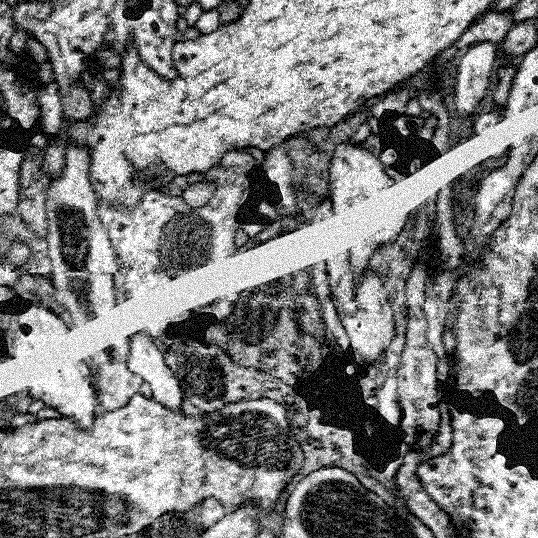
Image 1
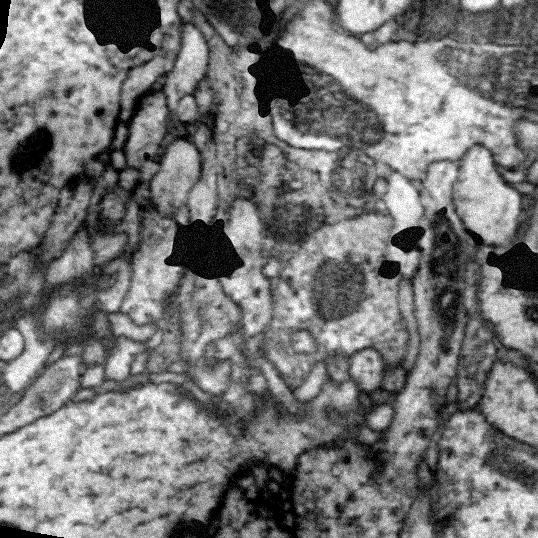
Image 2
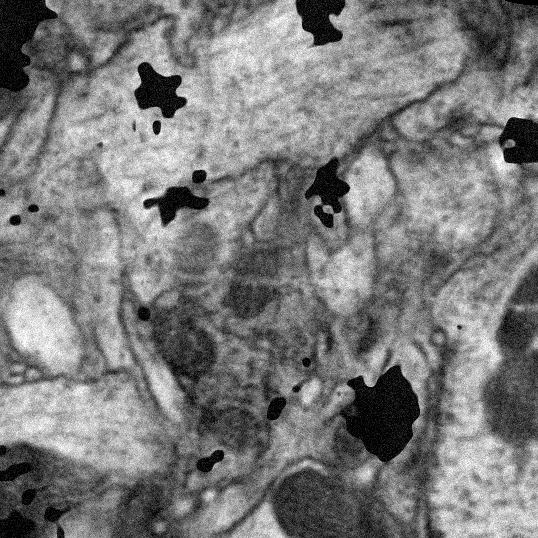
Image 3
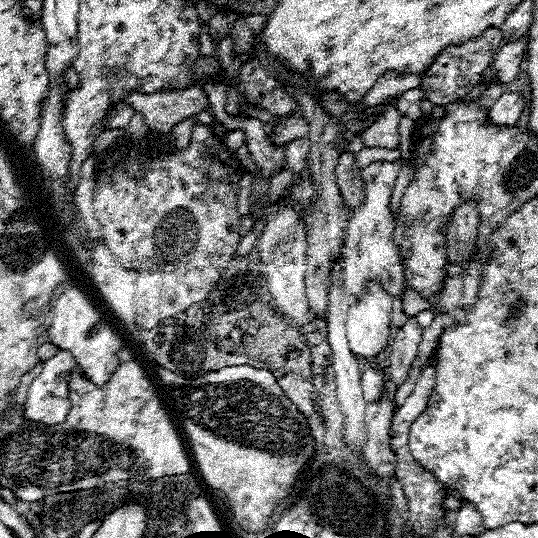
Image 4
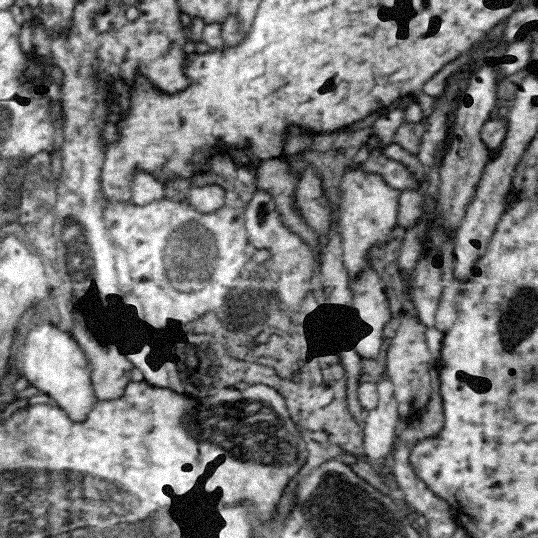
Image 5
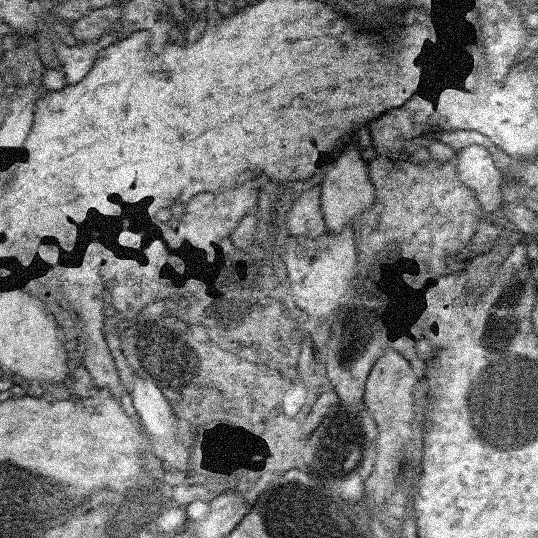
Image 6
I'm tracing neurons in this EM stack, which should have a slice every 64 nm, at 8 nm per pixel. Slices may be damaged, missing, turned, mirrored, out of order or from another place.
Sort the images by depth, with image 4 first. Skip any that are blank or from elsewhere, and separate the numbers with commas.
4, 2, 5, 1, 3, 6

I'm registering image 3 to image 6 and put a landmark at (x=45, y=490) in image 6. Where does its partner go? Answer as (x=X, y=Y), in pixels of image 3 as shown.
(x=58, y=473)

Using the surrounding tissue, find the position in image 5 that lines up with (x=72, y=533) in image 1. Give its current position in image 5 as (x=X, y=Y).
(x=65, y=517)

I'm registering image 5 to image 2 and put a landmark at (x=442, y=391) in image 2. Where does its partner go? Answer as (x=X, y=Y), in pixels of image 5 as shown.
(x=64, y=177)

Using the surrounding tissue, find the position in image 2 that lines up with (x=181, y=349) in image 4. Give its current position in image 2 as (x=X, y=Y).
(x=353, y=176)

